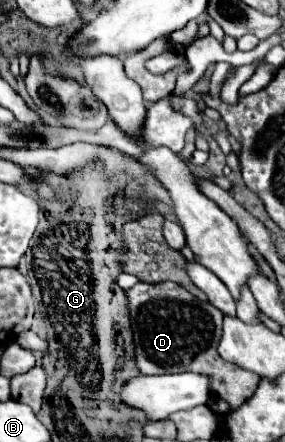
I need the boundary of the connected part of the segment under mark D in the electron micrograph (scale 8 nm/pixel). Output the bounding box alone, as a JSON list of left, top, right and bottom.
[126,282,260,412]

